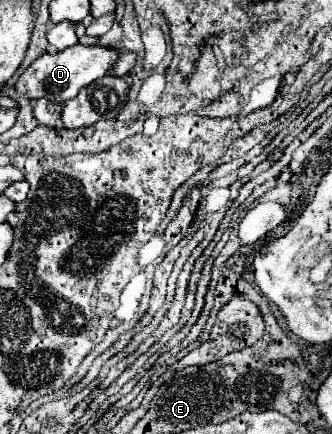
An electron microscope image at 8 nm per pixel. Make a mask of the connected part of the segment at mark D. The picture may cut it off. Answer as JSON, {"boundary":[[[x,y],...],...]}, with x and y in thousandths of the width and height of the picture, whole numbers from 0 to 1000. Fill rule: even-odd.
{"boundary":[[[247,101],[199,111],[193,120],[133,124],[120,134],[108,134],[108,143],[96,143],[66,166],[66,175],[48,189],[48,207],[78,217],[96,230],[145,226],[157,235],[199,235],[199,230],[223,226],[229,212],[241,212],[247,203],[277,194],[289,180],[307,180],[307,175],[331,171],[331,161],[355,143],[355,134],[361,134],[361,120],[343,115],[343,111],[247,106]]]}

